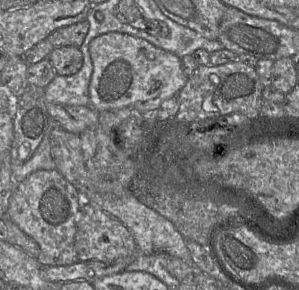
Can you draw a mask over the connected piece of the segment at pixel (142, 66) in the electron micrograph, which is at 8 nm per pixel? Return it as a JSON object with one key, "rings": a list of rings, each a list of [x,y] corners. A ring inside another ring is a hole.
{"rings":[[[109,32],[100,35],[91,41],[89,51],[93,62],[90,106],[98,112],[134,108],[142,114],[150,114],[164,100],[178,95],[188,80],[180,57],[129,34]]]}

